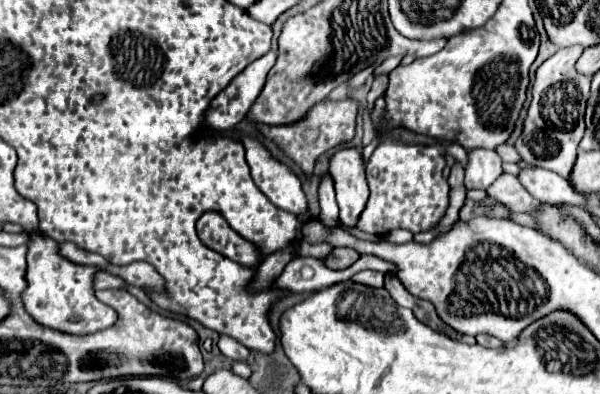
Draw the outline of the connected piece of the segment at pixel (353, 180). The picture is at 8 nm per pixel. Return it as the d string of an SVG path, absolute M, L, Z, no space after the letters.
M358 147L340 149L330 157L330 175L334 179L340 221L348 227L356 225L356 219L368 201L364 167L366 163L362 157L362 149Z

